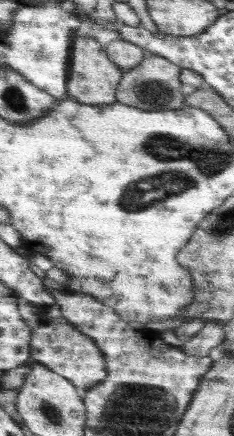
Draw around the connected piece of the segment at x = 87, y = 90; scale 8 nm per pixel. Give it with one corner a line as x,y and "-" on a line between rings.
83,30
73,37
71,45
67,95
75,101
93,105
105,106
116,102
116,89
121,81
123,71
117,67
117,63
111,63
105,51
105,45
95,37
83,35

